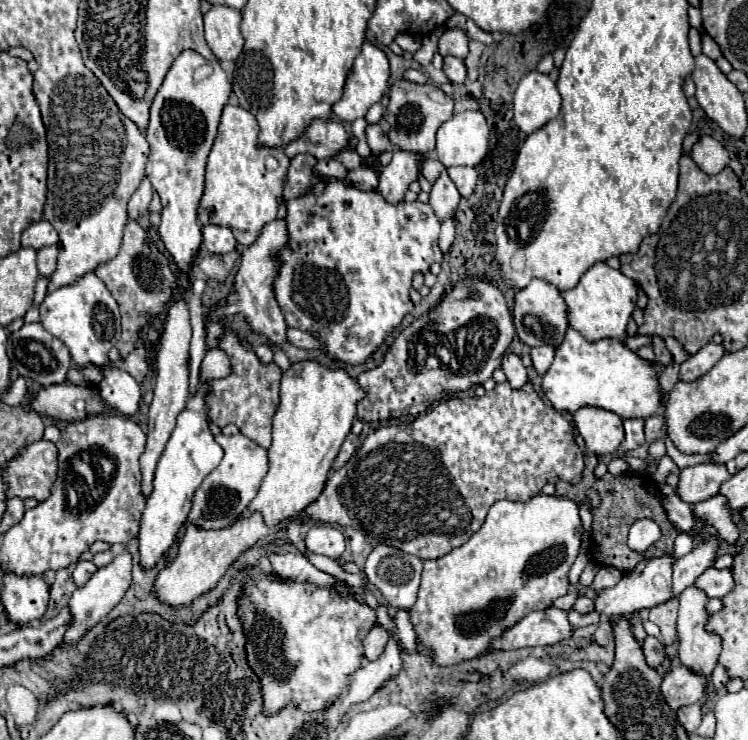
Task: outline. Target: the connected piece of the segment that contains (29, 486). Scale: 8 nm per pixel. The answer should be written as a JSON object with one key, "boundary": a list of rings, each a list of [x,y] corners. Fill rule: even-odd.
{"boundary":[[[38,440],[6,464],[8,496],[46,500],[58,472],[58,448],[54,442]]]}

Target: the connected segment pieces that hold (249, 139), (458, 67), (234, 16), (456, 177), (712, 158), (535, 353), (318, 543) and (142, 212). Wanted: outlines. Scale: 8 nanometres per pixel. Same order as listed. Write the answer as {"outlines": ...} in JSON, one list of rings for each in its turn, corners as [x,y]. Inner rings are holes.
{"outlines":[[[[226,104],[218,126],[218,136],[206,162],[206,188],[198,204],[200,226],[228,226],[232,228],[238,244],[242,246],[250,246],[260,236],[262,226],[278,216],[286,172],[290,166],[290,158],[282,150],[260,148],[256,140],[256,118],[240,106]],[[268,156],[271,156],[271,170],[266,168]]],[[[446,56],[444,58],[444,74],[448,76],[448,80],[452,84],[462,84],[466,80],[466,66],[464,60],[454,58],[454,56]]],[[[212,6],[208,14],[204,14],[204,30],[206,42],[222,60],[236,60],[242,52],[244,38],[240,34],[242,14],[228,6]]],[[[452,166],[452,168],[446,168],[450,180],[456,184],[458,192],[462,196],[470,196],[476,188],[476,180],[478,180],[478,174],[474,168],[468,168],[468,166]]],[[[702,136],[694,146],[692,146],[692,152],[690,152],[692,160],[696,162],[696,166],[702,170],[702,172],[708,172],[708,174],[718,174],[720,170],[724,170],[730,162],[728,158],[728,150],[714,138],[710,136]]],[[[540,346],[540,348],[532,348],[530,352],[532,356],[532,366],[538,374],[546,374],[546,370],[550,368],[552,360],[554,360],[554,348],[552,346]]],[[[314,526],[304,538],[306,550],[314,554],[324,554],[328,558],[338,558],[344,552],[344,536],[334,526]]],[[[144,178],[142,184],[138,186],[138,190],[132,194],[132,198],[128,202],[128,216],[132,220],[138,220],[140,216],[146,216],[148,214],[148,204],[152,200],[152,194],[154,194],[152,184],[150,184],[148,178]]]]}

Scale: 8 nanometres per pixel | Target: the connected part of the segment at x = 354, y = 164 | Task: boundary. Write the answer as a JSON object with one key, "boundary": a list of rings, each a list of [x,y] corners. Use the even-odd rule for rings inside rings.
{"boundary":[[[352,134],[350,140],[348,140],[348,146],[346,146],[344,150],[340,150],[340,152],[334,156],[334,160],[342,162],[348,170],[356,170],[356,168],[374,168],[374,166],[376,166],[376,156],[370,154],[368,158],[362,158],[362,156],[356,152],[356,144],[358,144],[358,140],[356,140],[356,136]]]}

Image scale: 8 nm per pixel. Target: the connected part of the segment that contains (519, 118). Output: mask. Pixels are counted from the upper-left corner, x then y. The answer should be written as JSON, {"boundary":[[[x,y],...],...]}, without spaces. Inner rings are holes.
{"boundary":[[[530,72],[520,80],[514,92],[514,122],[524,134],[532,134],[558,116],[560,102],[562,98],[550,76]]]}

